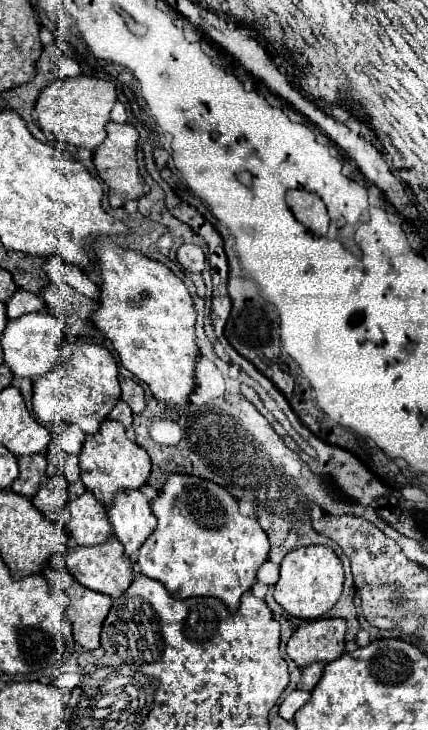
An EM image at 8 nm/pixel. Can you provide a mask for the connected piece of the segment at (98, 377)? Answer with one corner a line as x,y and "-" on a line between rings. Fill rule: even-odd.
90,338
64,342
60,348
60,362
54,370
34,380
32,410
40,422
66,422
76,424
84,434
96,434
108,412
120,400
118,366
110,350
92,344

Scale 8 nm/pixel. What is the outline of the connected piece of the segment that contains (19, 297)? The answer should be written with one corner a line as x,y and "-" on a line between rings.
18,290
6,304
6,314
10,320
20,318
22,314
40,312
40,310
44,310
44,300
32,292
26,292
26,290

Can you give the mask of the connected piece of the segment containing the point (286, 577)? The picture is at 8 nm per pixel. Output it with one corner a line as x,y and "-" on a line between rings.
304,546
288,552
280,564
280,578
274,586
276,602
296,618
316,620
324,616
340,598
344,584
342,562
328,546

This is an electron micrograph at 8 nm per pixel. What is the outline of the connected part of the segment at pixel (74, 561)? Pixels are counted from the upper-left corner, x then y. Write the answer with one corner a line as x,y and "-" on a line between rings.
110,536
104,544
100,546
72,546
68,552
62,555
55,555
49,560
49,565
54,569
60,569
66,564
68,572
86,588
92,588
96,592
104,592
112,598
118,598
132,582
132,568
128,558
124,556
124,546

